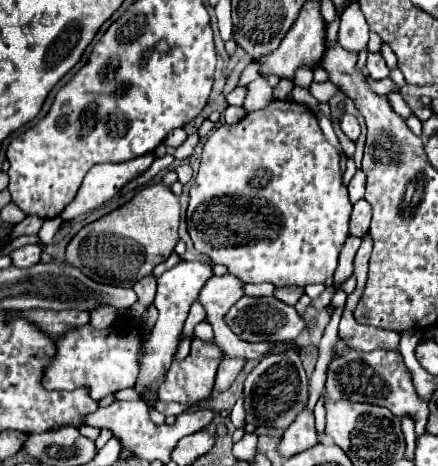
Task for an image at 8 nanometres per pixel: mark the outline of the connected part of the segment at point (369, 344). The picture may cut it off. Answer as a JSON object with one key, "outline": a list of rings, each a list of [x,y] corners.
{"outline":[[[347,302],[341,324],[339,324],[339,336],[347,340],[349,348],[353,350],[397,350],[399,346],[399,334],[393,330],[383,330],[383,328],[373,328],[373,326],[361,326],[351,314],[351,302]]]}

